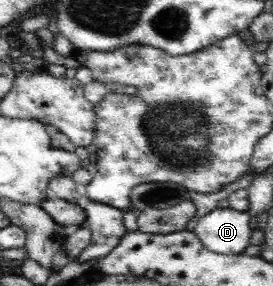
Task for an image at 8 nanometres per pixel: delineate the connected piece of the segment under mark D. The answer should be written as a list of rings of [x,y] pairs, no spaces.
[[[229,207],[216,208],[198,219],[193,233],[202,245],[216,254],[240,254],[248,246],[248,239],[252,233],[248,222],[248,212],[239,212]]]

